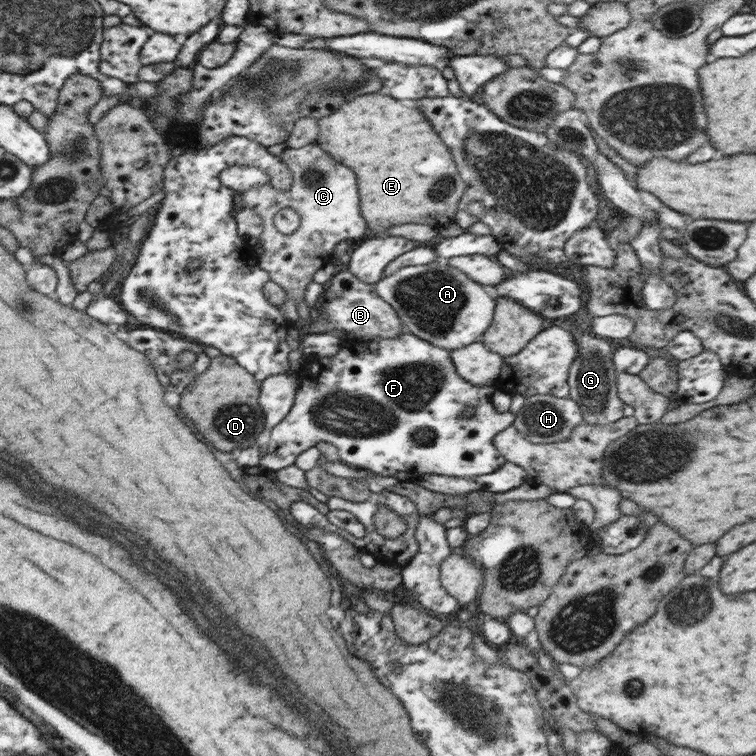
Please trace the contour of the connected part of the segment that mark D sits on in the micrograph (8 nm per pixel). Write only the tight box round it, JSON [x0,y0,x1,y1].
[179,355,266,452]

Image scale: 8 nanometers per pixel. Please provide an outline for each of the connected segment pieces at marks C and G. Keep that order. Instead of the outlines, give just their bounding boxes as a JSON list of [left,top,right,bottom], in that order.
[[240,142,368,323],[569,324,624,425]]

